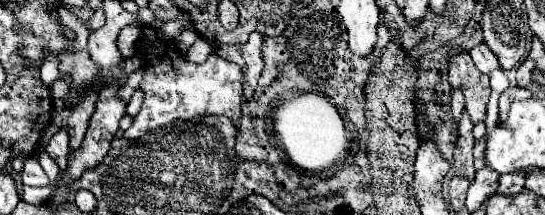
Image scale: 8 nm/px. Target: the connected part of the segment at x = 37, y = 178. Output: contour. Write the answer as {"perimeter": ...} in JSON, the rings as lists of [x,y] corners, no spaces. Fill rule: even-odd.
{"perimeter":[[[35,157],[25,161],[25,167],[21,171],[21,181],[23,181],[23,185],[31,185],[31,187],[49,185],[49,179],[47,179],[45,171],[41,169],[41,165],[39,165],[39,161]]]}

